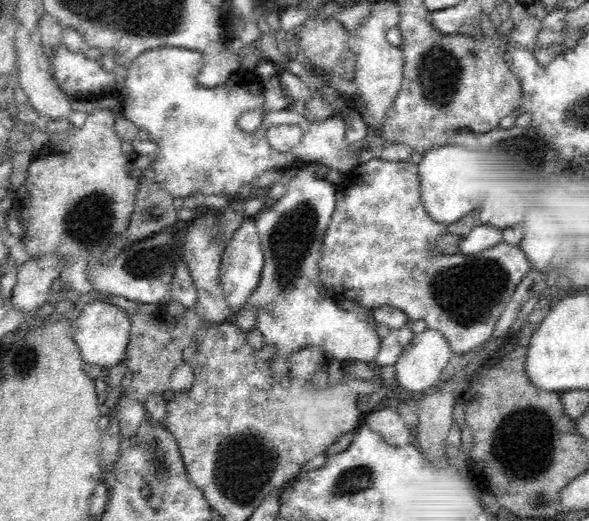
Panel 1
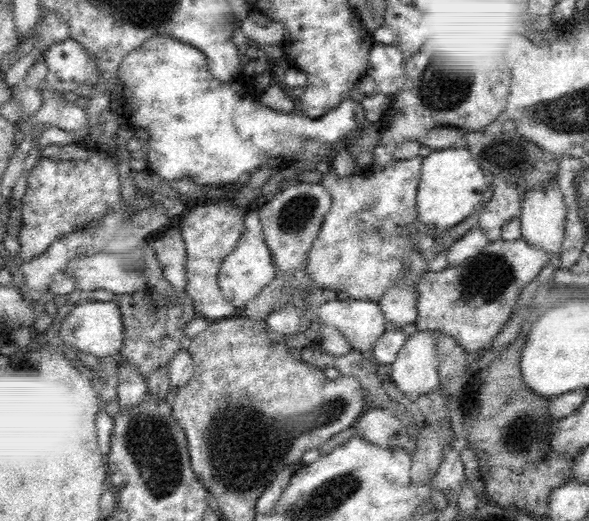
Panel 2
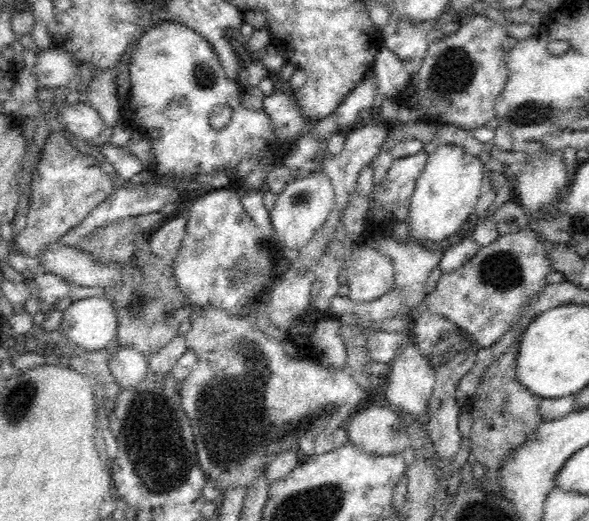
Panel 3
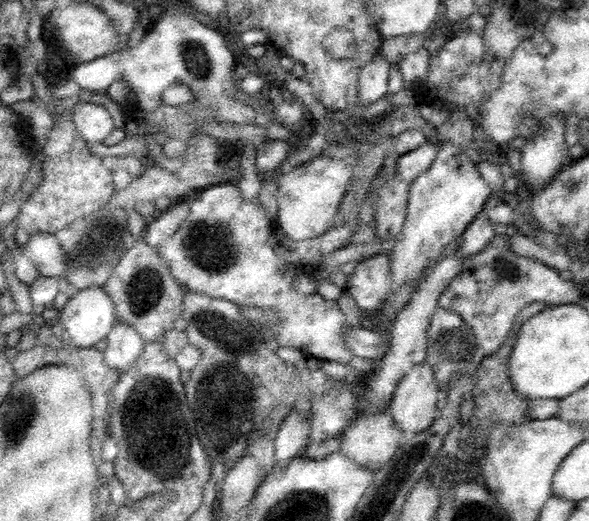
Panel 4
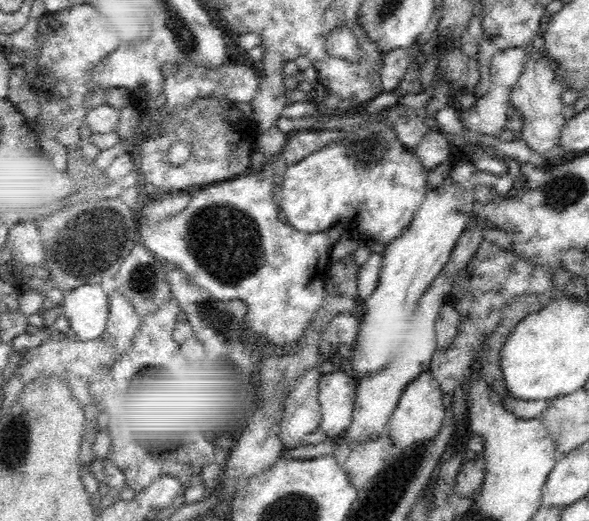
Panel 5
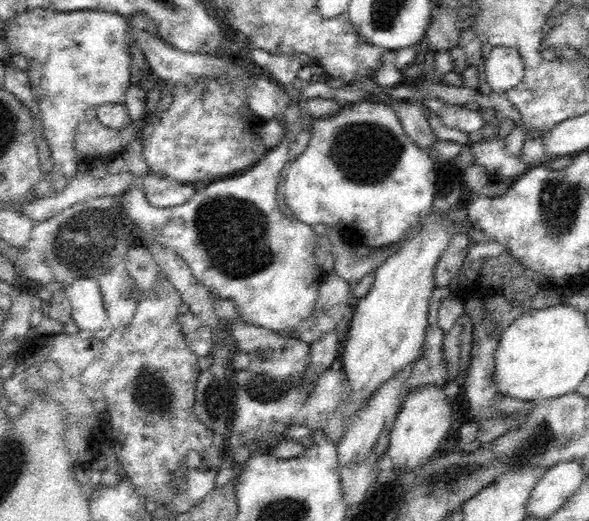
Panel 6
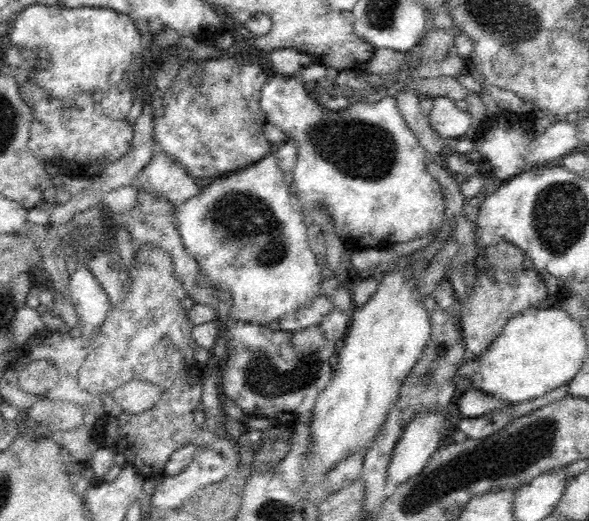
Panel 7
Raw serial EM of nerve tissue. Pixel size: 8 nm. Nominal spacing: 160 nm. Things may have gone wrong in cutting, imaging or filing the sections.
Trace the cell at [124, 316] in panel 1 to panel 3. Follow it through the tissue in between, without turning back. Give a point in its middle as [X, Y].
[91, 323]

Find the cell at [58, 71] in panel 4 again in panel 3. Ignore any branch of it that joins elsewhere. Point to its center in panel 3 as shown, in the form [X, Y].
[99, 11]

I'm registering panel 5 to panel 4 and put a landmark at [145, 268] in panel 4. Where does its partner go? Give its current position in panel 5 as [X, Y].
[145, 268]

